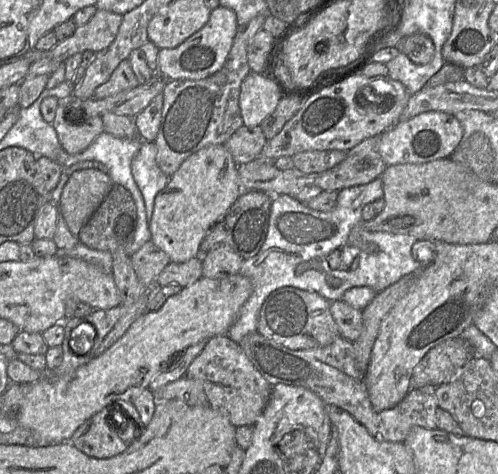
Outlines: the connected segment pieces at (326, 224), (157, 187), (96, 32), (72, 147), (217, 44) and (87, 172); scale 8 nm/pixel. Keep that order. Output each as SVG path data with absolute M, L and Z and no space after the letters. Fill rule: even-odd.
M377 177L367 184L347 187L338 191L336 207L331 211L311 209L307 203L302 203L287 194L274 196L270 207L269 226L265 241L256 255L243 261L239 271L239 274L250 279L252 292L242 305L236 320L226 335L239 344L246 335L257 331L258 317L264 301L272 292L281 287L290 286L315 292L331 302L342 299L345 291L352 287L366 286L378 294L403 276L420 270L423 266L411 254L412 246L417 241L416 238L388 232L369 232L361 227L363 207L383 198L383 195L382 180L381 177ZM368 242L377 244L376 252L366 252Z
M142 141L131 163L132 175L143 195L149 222L153 214L155 197L170 179L170 176L157 165L156 154L157 147L154 142Z
M97 10L92 18L83 26L76 28L67 39L58 42L51 50L39 51L33 49L27 52L23 59L29 63L47 58L58 62L85 51L99 52L107 48L115 39L123 16L105 10Z
M71 96L58 99L54 127L61 147L69 154L84 151L104 132L101 116L86 117L80 111L71 111Z
M222 6L210 13L208 22L197 32L175 48L159 50L157 73L167 80L204 79L220 70L230 52L238 30L236 13Z
M95 168L82 169L70 175L58 201L59 216L65 220L69 231L77 237L82 227L89 221L103 202L114 183L110 176Z

